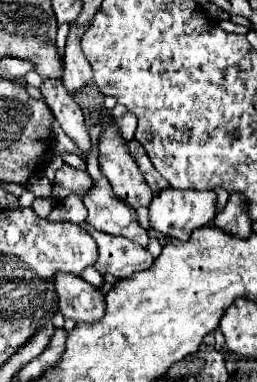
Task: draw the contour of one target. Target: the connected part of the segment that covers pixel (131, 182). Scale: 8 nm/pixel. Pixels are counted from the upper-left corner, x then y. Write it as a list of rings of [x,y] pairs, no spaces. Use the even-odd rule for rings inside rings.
[[[111,119],[107,125],[103,125],[103,133],[101,133],[101,141],[99,141],[99,169],[101,173],[107,177],[107,181],[111,183],[115,195],[123,201],[127,201],[139,217],[139,223],[149,229],[149,203],[153,199],[153,193],[149,189],[149,185],[143,181],[143,175],[139,173],[133,157],[127,153],[127,143],[121,137],[121,131],[117,127],[117,123]]]

